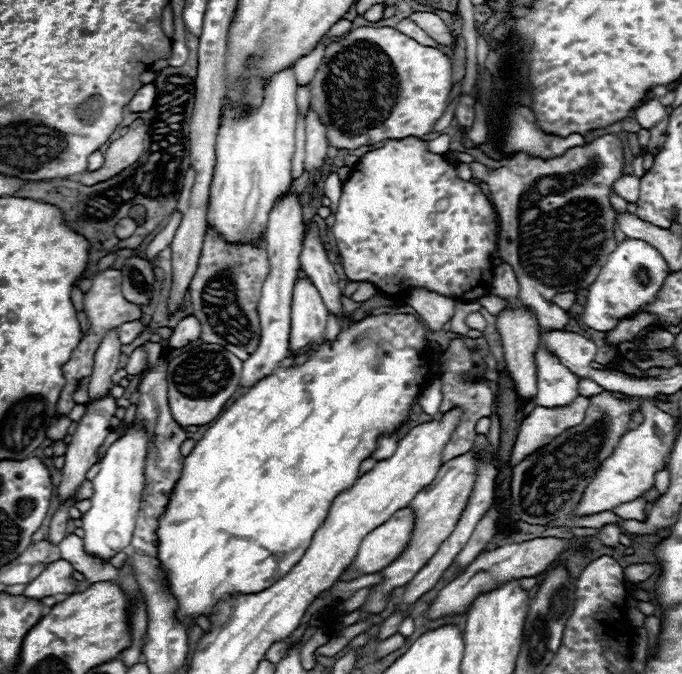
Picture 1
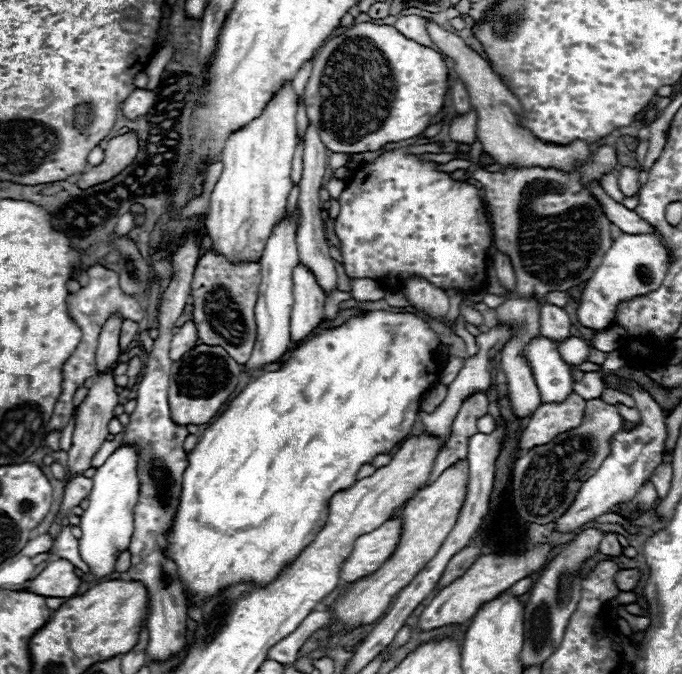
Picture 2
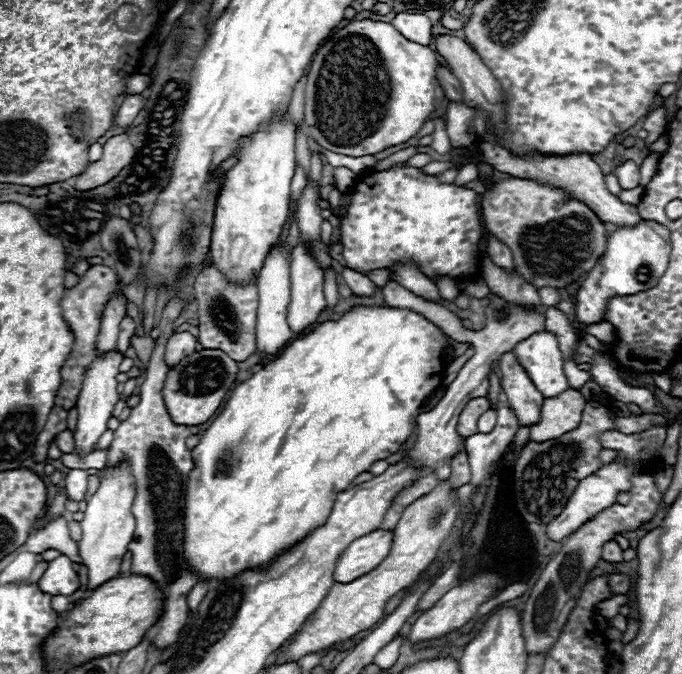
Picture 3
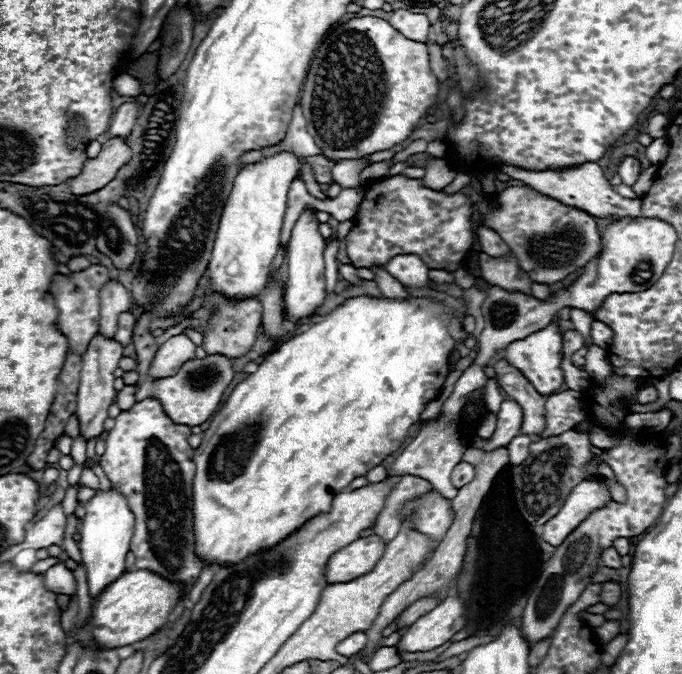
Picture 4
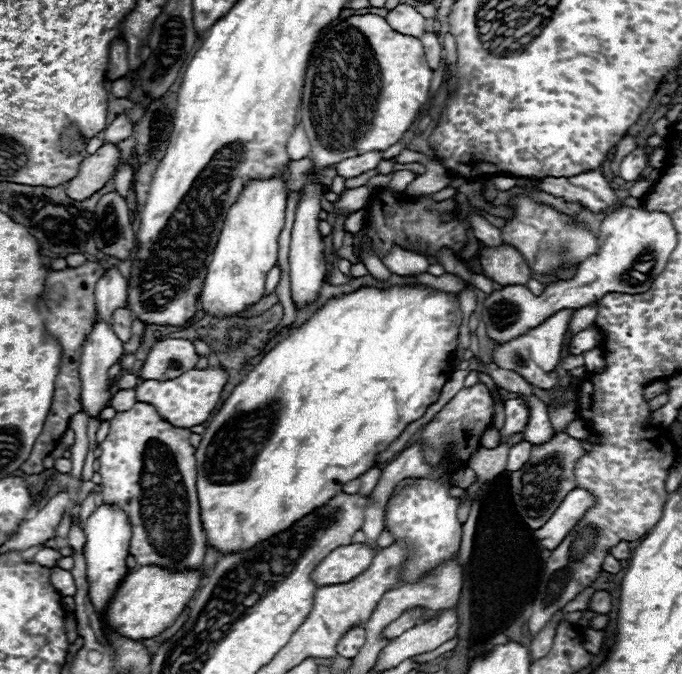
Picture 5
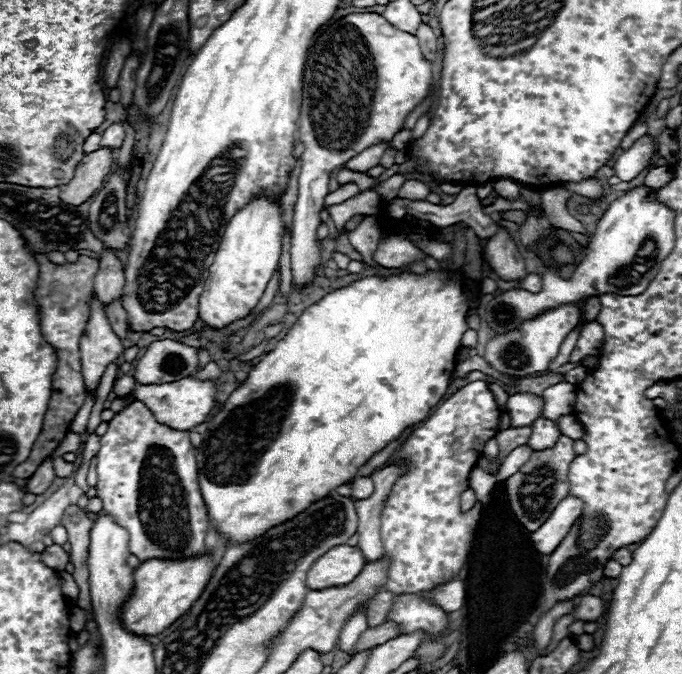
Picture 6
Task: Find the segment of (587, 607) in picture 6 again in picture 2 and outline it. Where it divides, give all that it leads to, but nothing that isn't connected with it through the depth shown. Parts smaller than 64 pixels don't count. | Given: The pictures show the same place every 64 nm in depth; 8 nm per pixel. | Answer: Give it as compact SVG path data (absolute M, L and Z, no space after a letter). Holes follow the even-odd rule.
M620 570L616 574L616 586L620 592L630 592L638 584L638 570Z

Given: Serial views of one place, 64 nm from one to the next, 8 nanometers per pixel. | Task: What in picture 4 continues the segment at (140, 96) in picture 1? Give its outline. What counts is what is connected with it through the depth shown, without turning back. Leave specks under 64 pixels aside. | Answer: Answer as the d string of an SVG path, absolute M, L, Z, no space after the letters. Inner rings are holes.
M132 102L122 104L116 110L116 114L112 116L112 122L108 128L110 138L128 138L134 128L134 122L136 122L136 112L138 112L136 104L132 104Z

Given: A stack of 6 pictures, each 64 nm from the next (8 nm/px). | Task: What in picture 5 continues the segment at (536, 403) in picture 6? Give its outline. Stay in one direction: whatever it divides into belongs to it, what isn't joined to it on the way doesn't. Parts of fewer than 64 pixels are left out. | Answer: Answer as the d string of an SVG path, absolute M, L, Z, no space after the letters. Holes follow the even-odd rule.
M522 398L504 400L504 414L506 414L506 424L504 424L504 430L500 430L502 440L506 440L510 434L522 432L526 428L528 418L530 418L528 402Z

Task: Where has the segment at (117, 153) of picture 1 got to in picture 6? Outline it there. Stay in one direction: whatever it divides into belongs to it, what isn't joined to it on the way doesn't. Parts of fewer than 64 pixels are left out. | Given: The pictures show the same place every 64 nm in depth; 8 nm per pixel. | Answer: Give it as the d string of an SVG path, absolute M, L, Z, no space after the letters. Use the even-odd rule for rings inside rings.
M100 148L92 154L86 154L82 162L76 166L74 178L60 192L60 200L72 206L84 204L104 182L108 172L112 170L112 150Z

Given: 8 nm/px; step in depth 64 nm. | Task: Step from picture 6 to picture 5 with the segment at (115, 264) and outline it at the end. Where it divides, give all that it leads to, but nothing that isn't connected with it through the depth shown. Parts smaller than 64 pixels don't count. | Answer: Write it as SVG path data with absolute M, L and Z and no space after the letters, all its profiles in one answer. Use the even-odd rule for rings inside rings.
M108 268L96 282L96 308L98 316L110 324L110 314L116 308L124 308L128 300L128 282L118 268Z

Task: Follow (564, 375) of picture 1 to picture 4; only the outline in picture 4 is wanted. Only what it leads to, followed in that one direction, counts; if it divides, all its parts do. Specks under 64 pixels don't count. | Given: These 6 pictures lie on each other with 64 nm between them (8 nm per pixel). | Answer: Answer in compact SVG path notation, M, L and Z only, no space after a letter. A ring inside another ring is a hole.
M556 316L546 328L522 338L522 340L516 340L512 344L508 344L500 356L514 368L518 368L526 378L528 382L540 392L540 394L552 394L554 390L558 390L564 382L564 374L562 374L562 368L560 368L560 362L562 362L562 332L560 332L560 318Z

